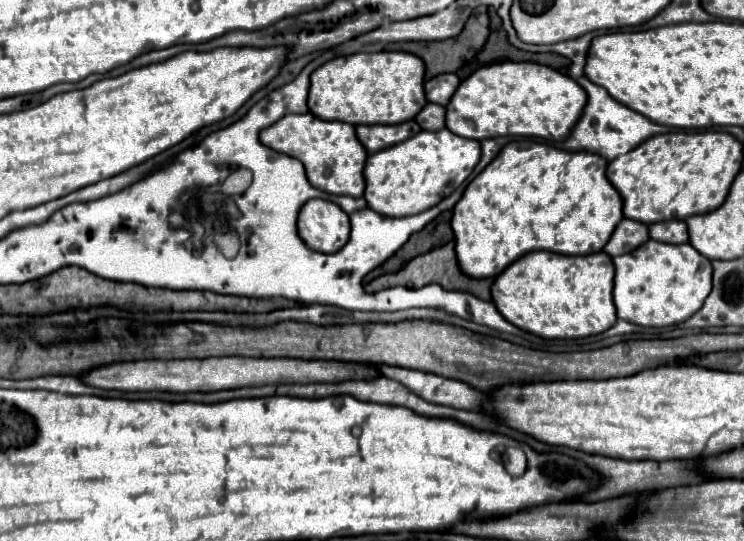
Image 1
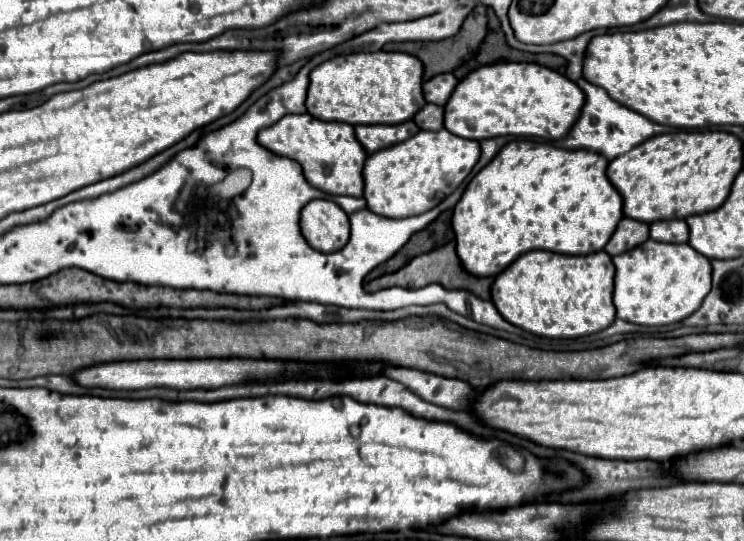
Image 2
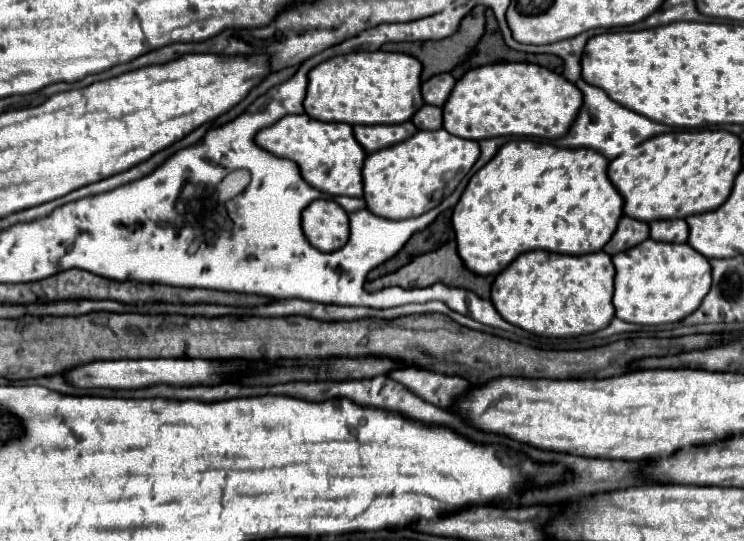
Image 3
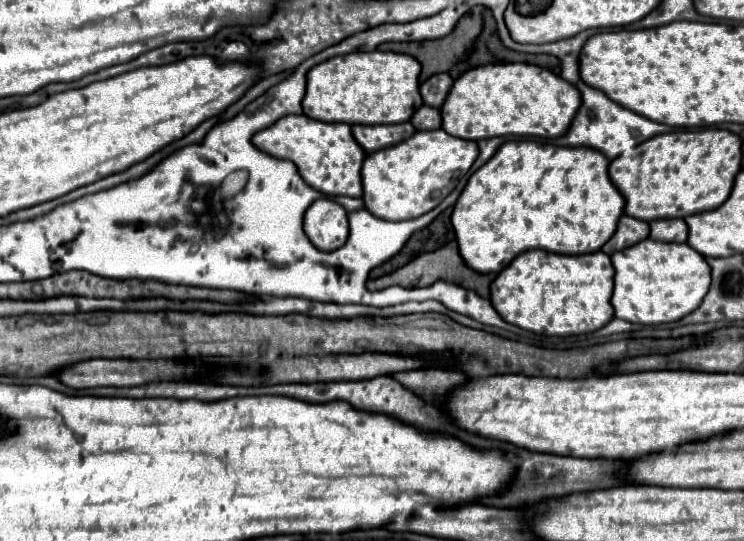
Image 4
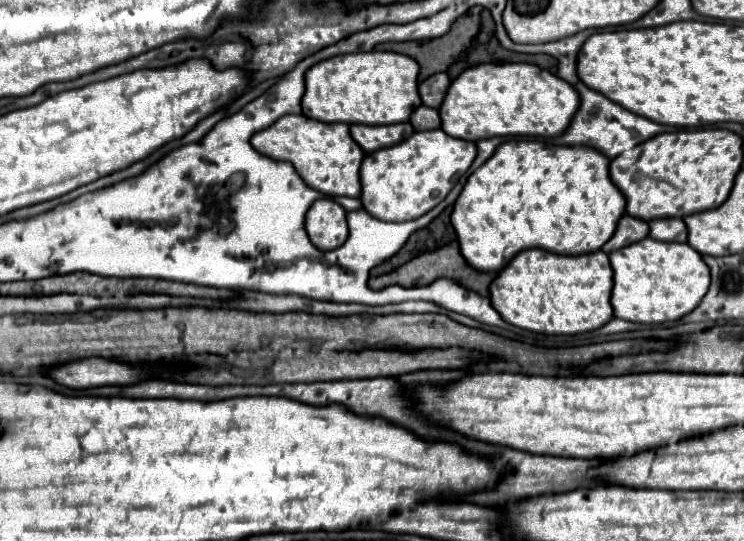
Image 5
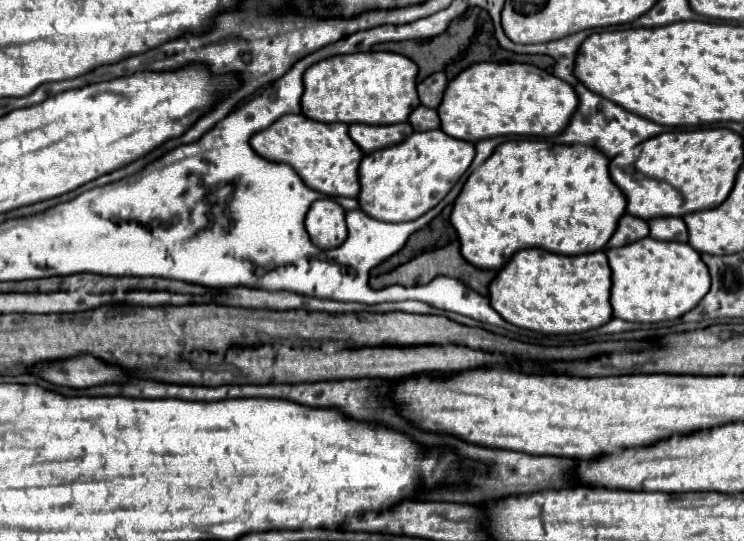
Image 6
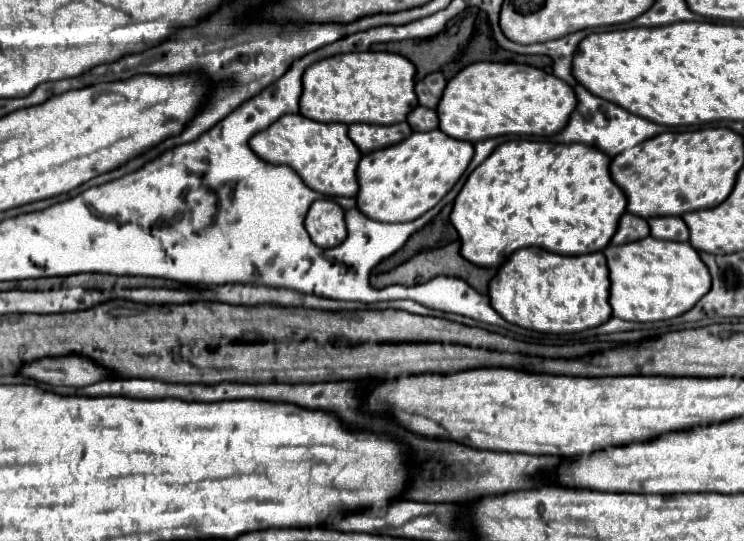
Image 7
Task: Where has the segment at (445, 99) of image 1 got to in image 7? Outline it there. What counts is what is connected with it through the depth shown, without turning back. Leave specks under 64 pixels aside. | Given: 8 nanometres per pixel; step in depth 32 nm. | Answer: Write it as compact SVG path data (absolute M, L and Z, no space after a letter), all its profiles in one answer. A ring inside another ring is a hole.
M432 72L428 74L424 80L420 80L416 84L416 96L418 96L418 104L426 106L426 108L436 108L442 92L446 88L446 80L442 76L442 72Z

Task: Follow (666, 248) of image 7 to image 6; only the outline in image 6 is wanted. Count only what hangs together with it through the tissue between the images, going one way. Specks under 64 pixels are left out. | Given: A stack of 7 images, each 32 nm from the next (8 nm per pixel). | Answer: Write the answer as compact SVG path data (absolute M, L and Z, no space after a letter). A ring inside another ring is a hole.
M644 240L606 250L612 270L610 304L614 316L630 322L664 322L690 312L710 288L708 268L700 254L686 242Z

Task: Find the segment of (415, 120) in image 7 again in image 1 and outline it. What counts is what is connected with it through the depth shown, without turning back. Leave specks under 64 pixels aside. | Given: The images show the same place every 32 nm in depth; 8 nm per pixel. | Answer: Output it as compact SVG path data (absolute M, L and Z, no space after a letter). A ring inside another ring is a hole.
M426 104L414 118L422 130L442 130L446 124L446 108L440 104Z

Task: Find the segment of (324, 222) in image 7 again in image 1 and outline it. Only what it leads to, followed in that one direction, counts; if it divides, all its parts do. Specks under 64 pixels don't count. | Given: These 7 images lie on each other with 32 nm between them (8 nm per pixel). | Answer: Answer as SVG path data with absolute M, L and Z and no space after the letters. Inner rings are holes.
M308 200L298 216L300 238L324 254L340 250L350 238L348 214L330 200Z

